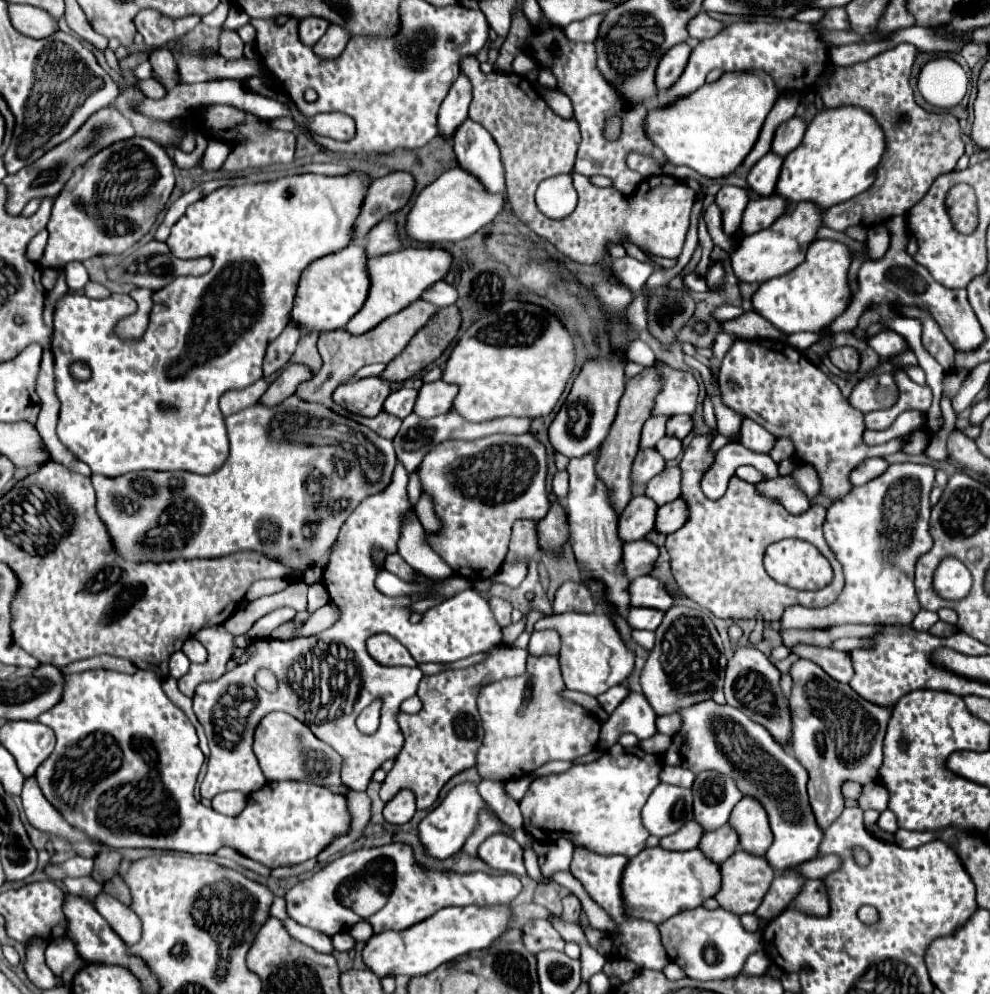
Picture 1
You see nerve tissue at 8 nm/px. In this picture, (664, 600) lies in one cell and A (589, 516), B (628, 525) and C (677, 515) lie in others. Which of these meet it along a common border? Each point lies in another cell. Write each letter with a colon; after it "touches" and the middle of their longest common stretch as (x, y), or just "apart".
A: touches (628, 594)
B: apart
C: apart

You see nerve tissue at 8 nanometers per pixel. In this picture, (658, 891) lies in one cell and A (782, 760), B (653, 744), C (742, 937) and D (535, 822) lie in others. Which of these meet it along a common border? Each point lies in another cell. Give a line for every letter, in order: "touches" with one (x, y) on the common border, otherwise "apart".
A: apart
B: apart
C: touches (679, 912)
D: touches (637, 854)

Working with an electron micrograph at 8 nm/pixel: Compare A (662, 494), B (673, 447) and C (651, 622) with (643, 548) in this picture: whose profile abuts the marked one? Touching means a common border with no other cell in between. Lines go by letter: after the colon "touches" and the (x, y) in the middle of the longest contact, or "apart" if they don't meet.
A: apart
B: apart
C: apart

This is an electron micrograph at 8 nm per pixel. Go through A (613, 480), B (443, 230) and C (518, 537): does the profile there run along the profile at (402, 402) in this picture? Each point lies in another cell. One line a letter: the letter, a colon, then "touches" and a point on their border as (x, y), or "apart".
A: apart
B: apart
C: apart

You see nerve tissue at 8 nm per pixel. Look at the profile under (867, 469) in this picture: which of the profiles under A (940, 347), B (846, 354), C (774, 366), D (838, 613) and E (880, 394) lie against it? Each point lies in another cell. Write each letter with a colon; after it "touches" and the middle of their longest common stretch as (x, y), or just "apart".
A: apart
B: apart
C: touches (859, 464)
D: touches (873, 478)
E: apart

